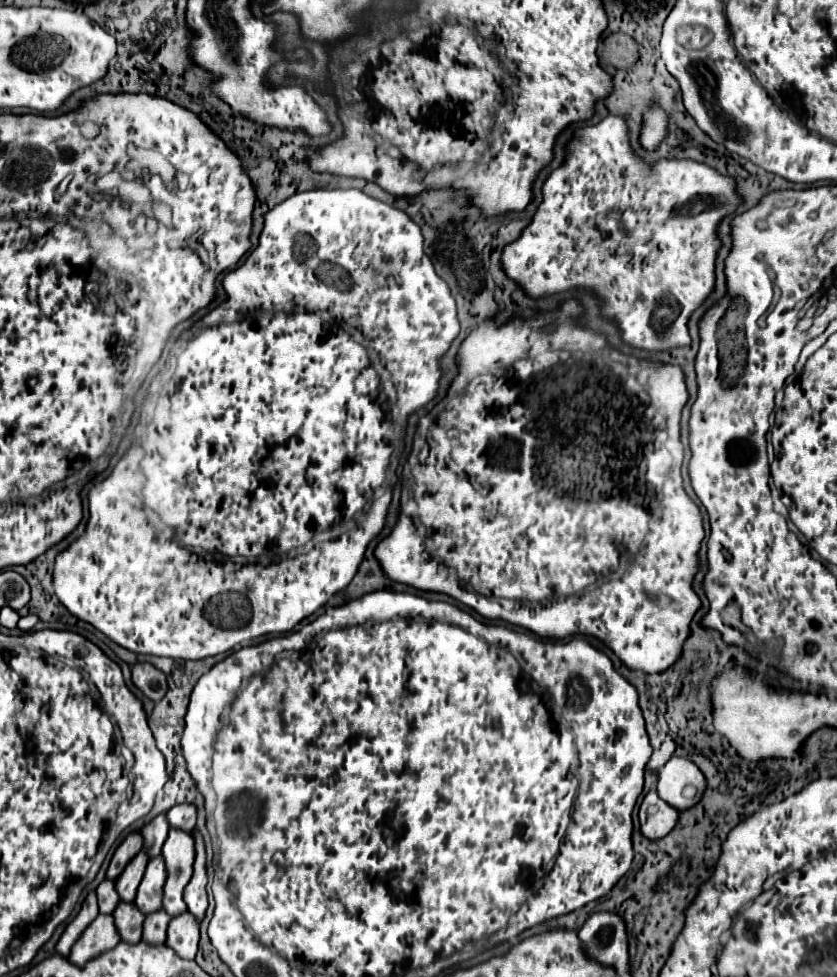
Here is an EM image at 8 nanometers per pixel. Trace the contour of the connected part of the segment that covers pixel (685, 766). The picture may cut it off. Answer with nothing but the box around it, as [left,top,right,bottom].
[657,757,705,811]

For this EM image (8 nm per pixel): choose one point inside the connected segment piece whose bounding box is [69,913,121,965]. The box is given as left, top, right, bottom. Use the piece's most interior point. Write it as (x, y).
(101, 935)

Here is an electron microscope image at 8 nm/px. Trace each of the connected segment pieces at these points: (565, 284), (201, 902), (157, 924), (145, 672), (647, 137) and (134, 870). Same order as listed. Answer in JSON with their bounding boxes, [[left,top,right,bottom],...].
[[501,115,739,351],[185,829,207,921],[143,909,171,945],[133,663,167,701],[639,103,669,151],[115,851,149,901]]

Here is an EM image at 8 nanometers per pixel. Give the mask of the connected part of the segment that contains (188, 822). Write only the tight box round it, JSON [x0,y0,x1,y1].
[167,803,197,833]

